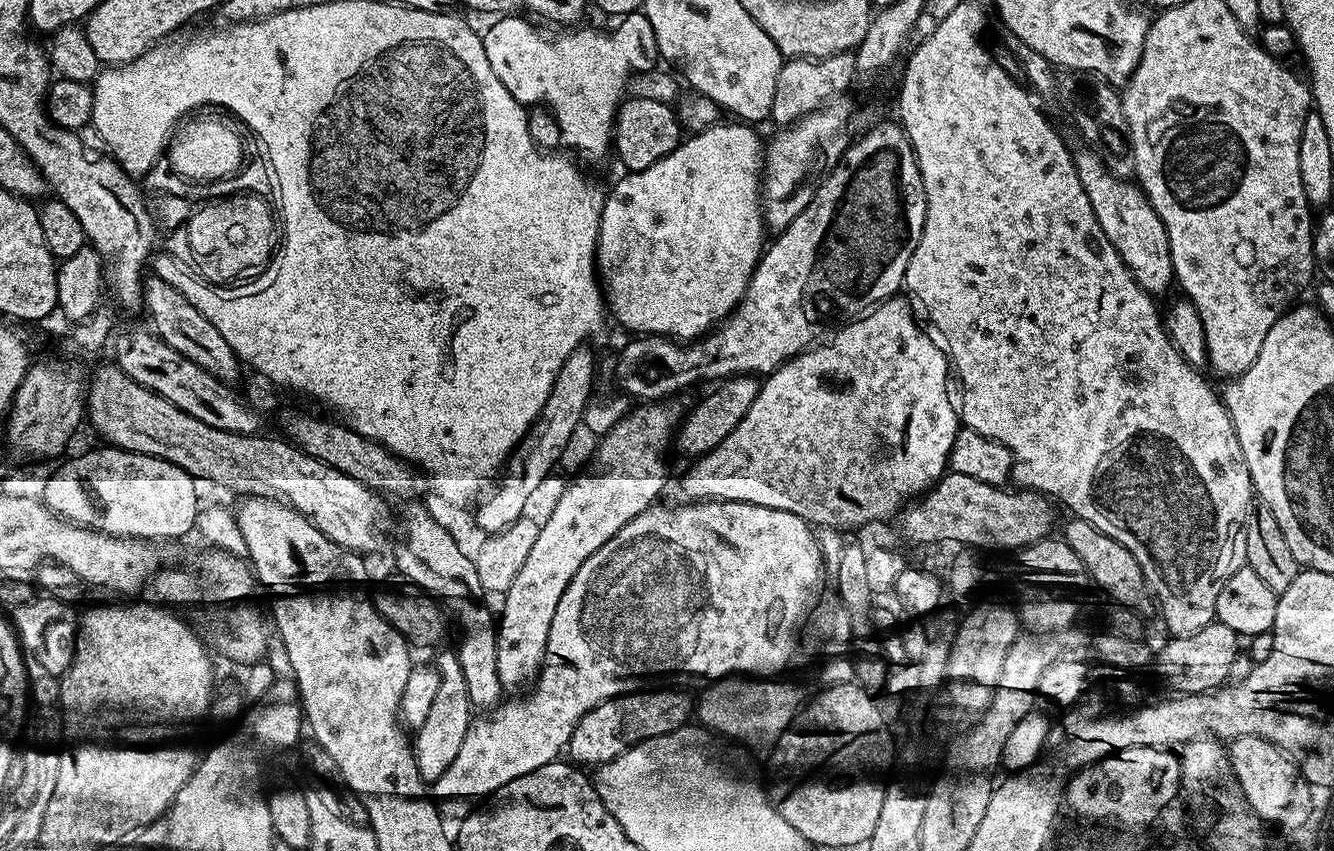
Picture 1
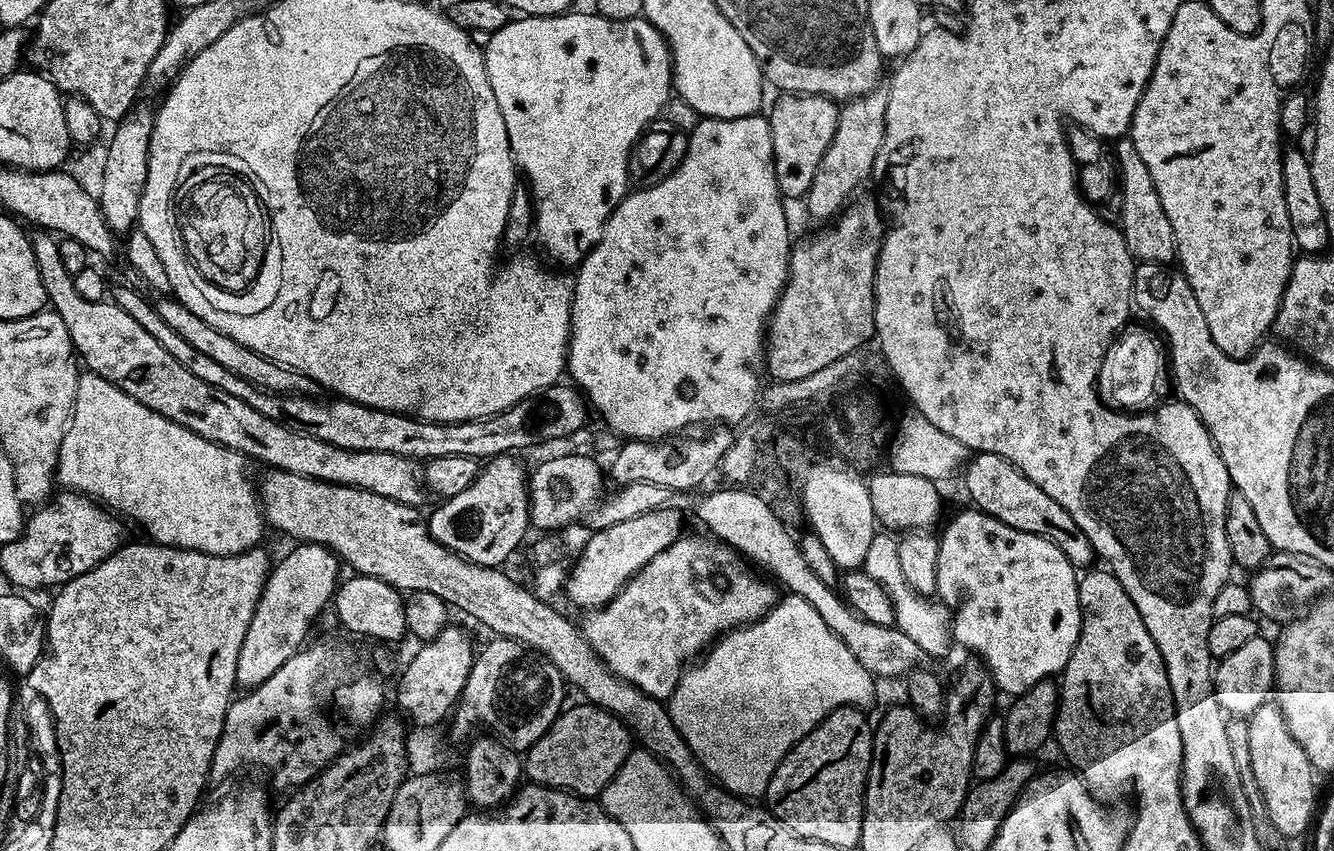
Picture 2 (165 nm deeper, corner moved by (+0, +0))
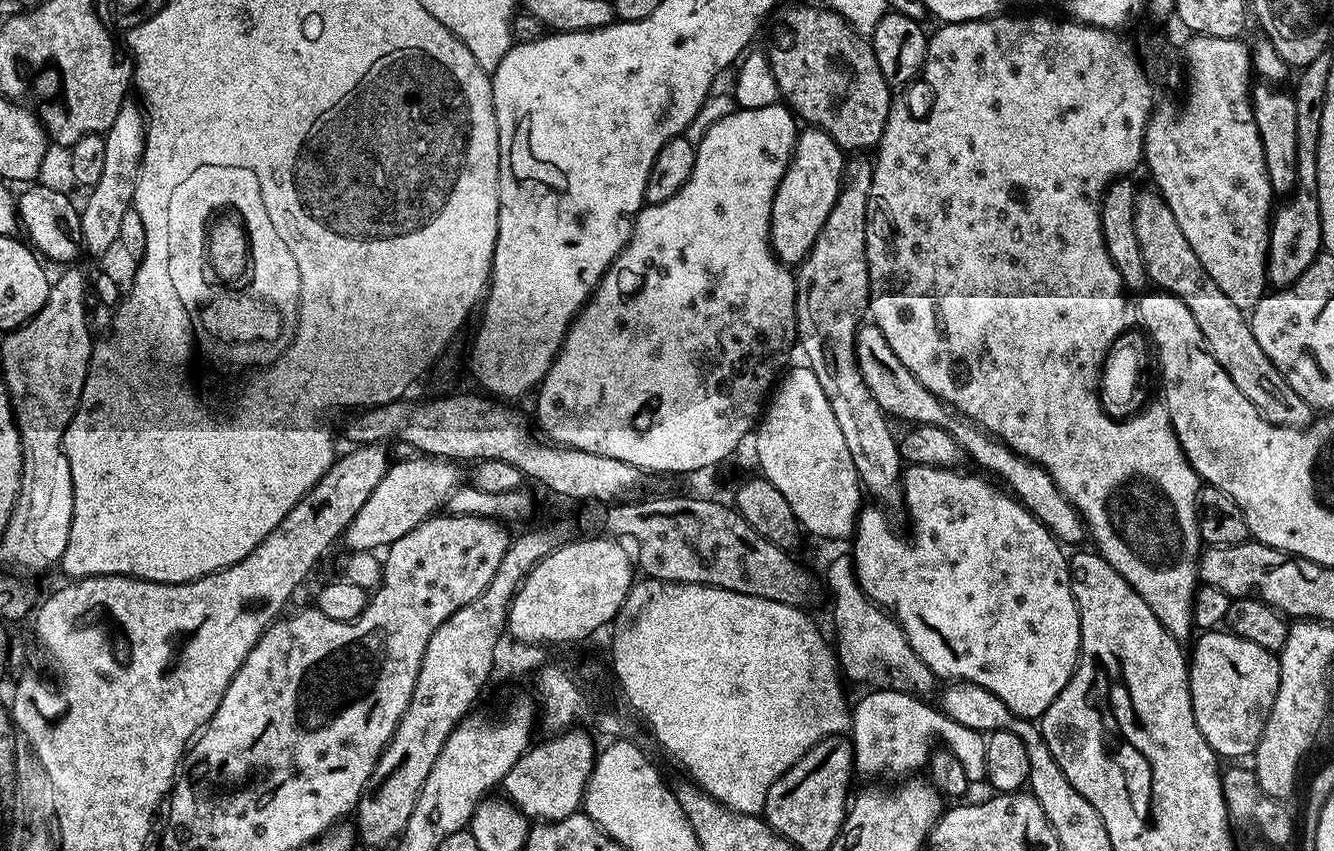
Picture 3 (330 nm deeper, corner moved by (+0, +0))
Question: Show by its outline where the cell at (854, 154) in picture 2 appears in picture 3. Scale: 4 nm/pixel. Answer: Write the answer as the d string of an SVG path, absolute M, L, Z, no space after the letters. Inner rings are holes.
M852 158L845 163L838 202L834 202L834 210L830 210L830 218L826 218L826 226L822 226L810 254L795 269L796 339L846 438L863 491L876 499L873 501L889 506L899 505L902 500L900 445L897 433L892 433L888 425L889 417L874 402L856 357L856 332L869 315L870 298L866 218L874 164L864 159L868 158Z

